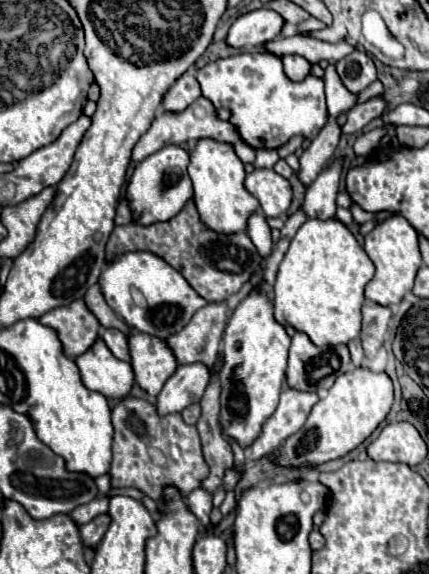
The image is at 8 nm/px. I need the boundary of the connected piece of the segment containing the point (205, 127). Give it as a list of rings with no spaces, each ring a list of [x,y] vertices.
[[[200,97],[200,99],[196,99],[192,105],[188,105],[184,111],[180,111],[180,113],[172,113],[172,111],[164,111],[162,115],[158,115],[154,121],[152,121],[152,125],[150,125],[150,129],[140,137],[140,141],[136,143],[136,147],[134,147],[134,151],[132,151],[132,161],[142,161],[142,159],[146,159],[148,155],[152,155],[152,153],[156,153],[158,149],[162,149],[164,145],[182,145],[182,143],[186,143],[186,141],[190,141],[190,139],[200,139],[200,137],[212,137],[212,139],[218,139],[218,141],[226,141],[226,143],[234,143],[234,147],[236,147],[236,151],[238,151],[238,157],[244,161],[244,163],[252,163],[254,161],[254,157],[256,157],[256,151],[250,147],[250,145],[246,145],[244,141],[242,141],[242,137],[238,135],[238,131],[236,131],[236,127],[230,123],[230,121],[222,121],[222,119],[218,119],[216,117],[216,107],[206,99],[206,97]]]

